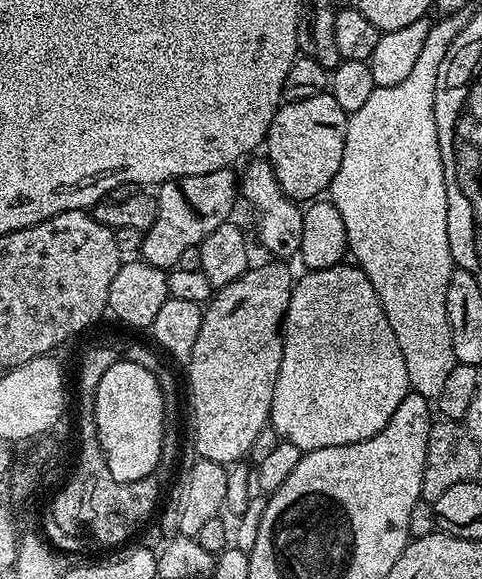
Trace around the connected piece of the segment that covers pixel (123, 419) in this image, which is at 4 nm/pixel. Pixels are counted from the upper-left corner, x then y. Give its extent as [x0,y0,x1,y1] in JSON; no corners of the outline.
[92,359,164,483]

